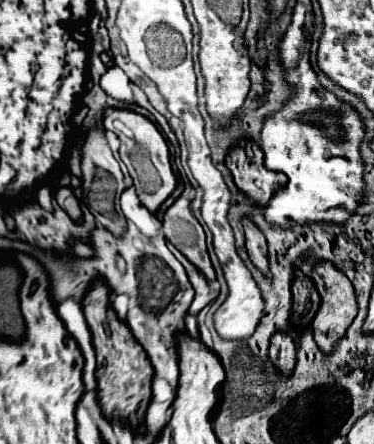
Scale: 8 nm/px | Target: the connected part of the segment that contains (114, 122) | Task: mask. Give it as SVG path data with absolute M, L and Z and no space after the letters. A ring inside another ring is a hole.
M108 109L106 111L106 117L104 117L104 129L106 131L114 131L118 135L118 139L122 141L122 147L120 147L120 159L124 161L124 165L128 167L128 173L130 177L134 179L134 187L136 187L136 195L140 199L140 203L150 211L150 213L156 213L158 207L172 195L172 191L176 189L176 177L172 173L172 165L170 165L170 151L168 151L168 145L164 141L164 137L160 135L160 131L156 131L156 125L152 121L148 121L146 117L142 115L136 115L132 111L126 111L126 109ZM138 151L144 151L148 155L148 161L154 165L154 169L158 171L158 177L160 177L160 187L156 189L146 189L142 179L138 177L138 171L136 171L136 165L134 165L134 155Z

